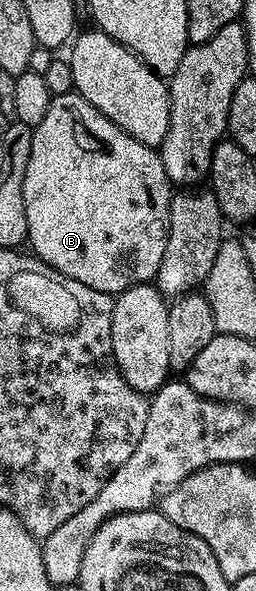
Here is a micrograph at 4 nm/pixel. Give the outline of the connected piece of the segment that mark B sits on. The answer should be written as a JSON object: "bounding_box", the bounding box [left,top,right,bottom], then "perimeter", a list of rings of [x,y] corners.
{"bounding_box":[23,91,173,295],"perimeter":[[[74,91],[65,95],[54,95],[49,103],[49,111],[45,111],[45,119],[34,126],[31,131],[31,146],[29,147],[29,163],[25,167],[23,180],[23,206],[27,220],[27,241],[32,245],[34,256],[49,267],[61,271],[69,279],[77,279],[77,283],[85,283],[85,287],[93,287],[93,291],[105,291],[112,295],[124,293],[134,285],[145,285],[154,282],[159,275],[161,255],[165,255],[167,236],[169,235],[169,211],[173,186],[167,177],[165,167],[161,163],[158,152],[145,143],[137,143],[121,127],[117,127],[93,103],[86,101],[80,93]]]}

